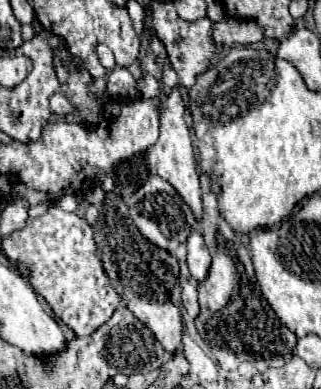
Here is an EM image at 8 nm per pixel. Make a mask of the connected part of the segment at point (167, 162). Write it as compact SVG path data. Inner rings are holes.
M175 88L171 92L171 96L161 98L161 104L165 106L161 110L161 134L159 134L157 144L147 150L147 166L149 166L151 172L155 172L161 178L165 178L181 194L185 204L193 210L195 218L199 220L201 214L203 214L199 174L197 174L197 168L195 168L195 162L193 162L193 154L195 154L193 138L191 138L191 132L189 132L189 124L183 118L185 116L185 108L183 108L183 100L181 100L181 94L179 94L179 88Z

